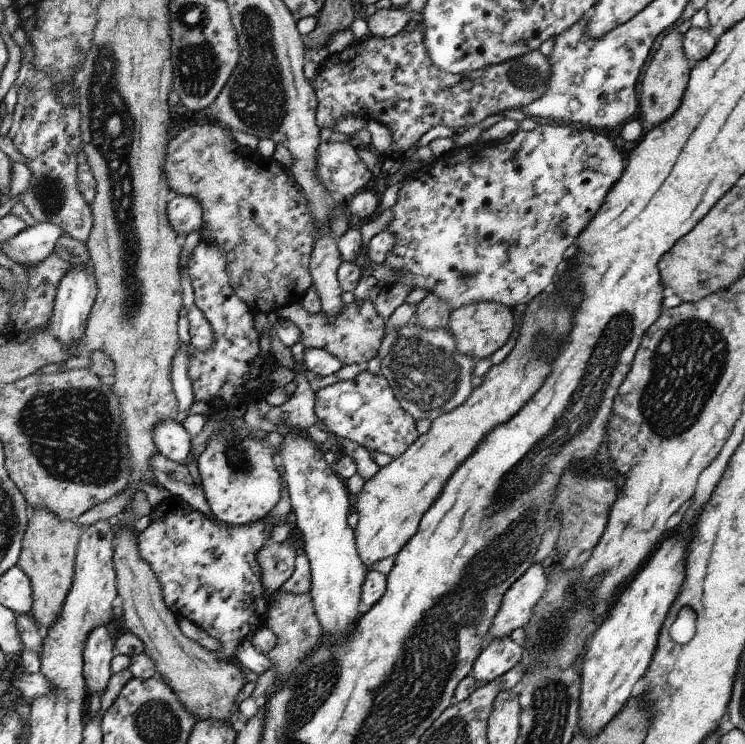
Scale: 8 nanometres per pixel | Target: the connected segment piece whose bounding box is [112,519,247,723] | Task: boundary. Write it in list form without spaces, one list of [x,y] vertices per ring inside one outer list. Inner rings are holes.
[[[125,519],[122,521],[125,521],[125,524],[117,532],[114,531],[112,542],[114,544],[113,564],[116,572],[117,591],[123,601],[122,618],[124,618],[126,628],[142,642],[143,653],[154,661],[156,675],[160,676],[164,683],[167,683],[167,686],[171,688],[188,714],[194,715],[196,720],[215,719],[222,723],[230,723],[232,716],[239,709],[239,706],[236,706],[238,694],[241,693],[247,683],[245,673],[235,660],[223,659],[218,654],[203,648],[198,642],[189,640],[182,634],[178,616],[172,613],[172,610],[166,605],[163,586],[158,581],[153,569],[139,554],[137,544],[139,533],[135,531],[134,526],[137,522],[127,522]]]

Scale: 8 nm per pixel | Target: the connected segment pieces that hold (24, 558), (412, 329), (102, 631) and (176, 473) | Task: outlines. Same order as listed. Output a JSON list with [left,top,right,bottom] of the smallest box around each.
[[18,509,84,629],[377,320,474,422],[83,625,112,696],[151,454,212,516]]

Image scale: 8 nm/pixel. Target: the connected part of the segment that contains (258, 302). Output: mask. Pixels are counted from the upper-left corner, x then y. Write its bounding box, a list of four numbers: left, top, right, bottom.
[163,124,318,314]

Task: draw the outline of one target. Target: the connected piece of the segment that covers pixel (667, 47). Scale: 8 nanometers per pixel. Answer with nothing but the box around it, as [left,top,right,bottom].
[638,29,692,132]

